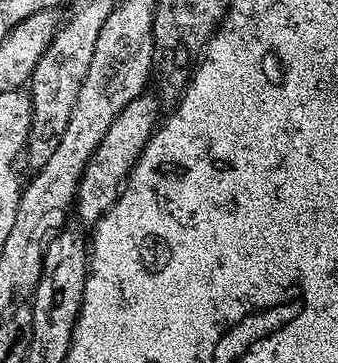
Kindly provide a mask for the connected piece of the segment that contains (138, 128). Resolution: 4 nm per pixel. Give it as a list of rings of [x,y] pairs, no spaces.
[[[144,92],[129,100],[129,104],[125,104],[117,120],[113,120],[109,132],[105,132],[105,140],[97,144],[89,164],[85,164],[85,172],[79,181],[79,191],[75,194],[73,208],[77,214],[79,212],[80,223],[95,223],[101,216],[105,216],[107,209],[119,199],[119,191],[122,190],[124,182],[135,167],[135,161],[141,156],[145,144],[151,138],[151,132],[160,116],[158,100],[150,92]]]

